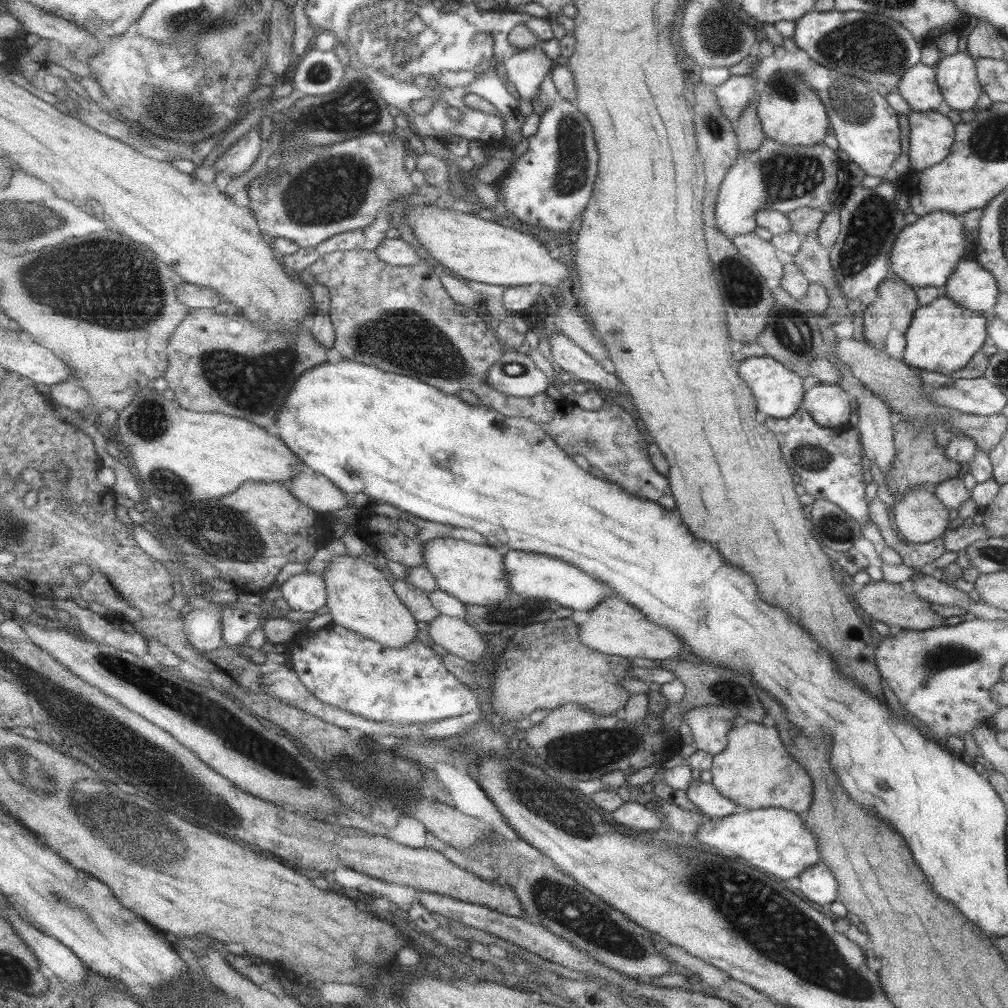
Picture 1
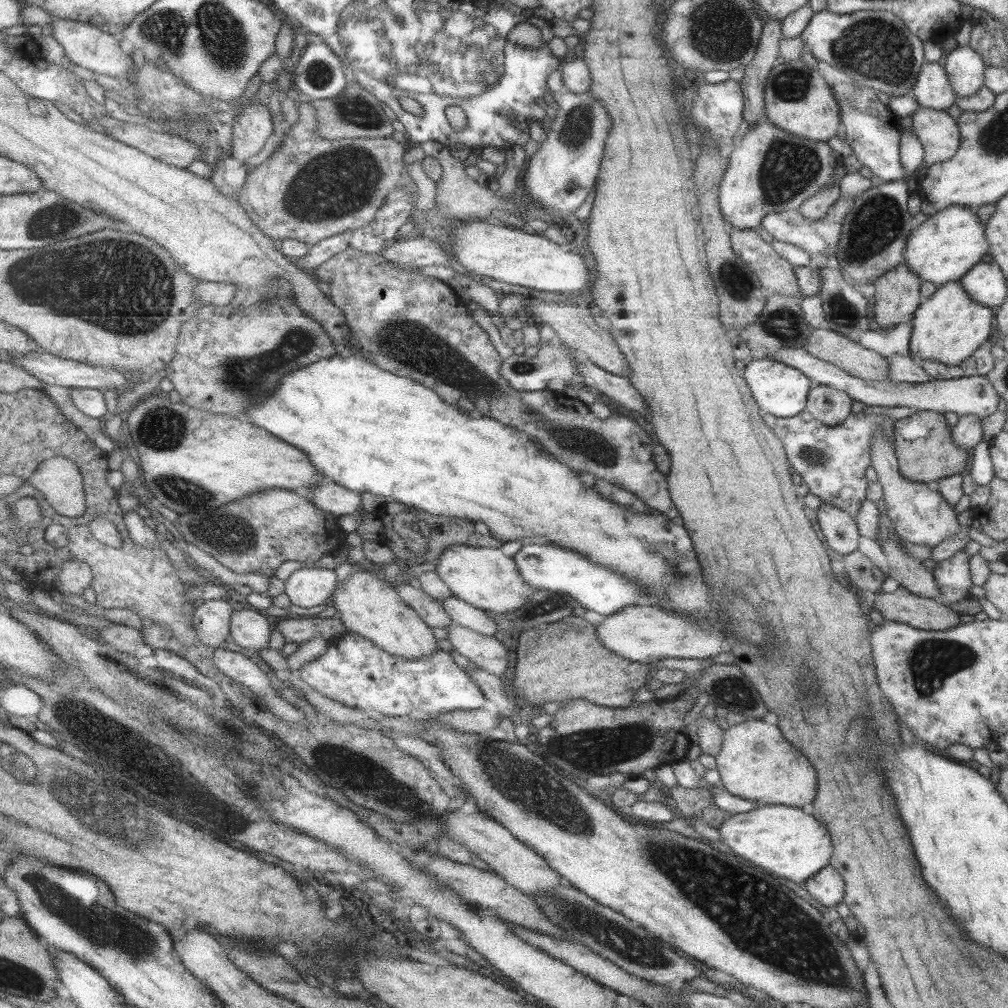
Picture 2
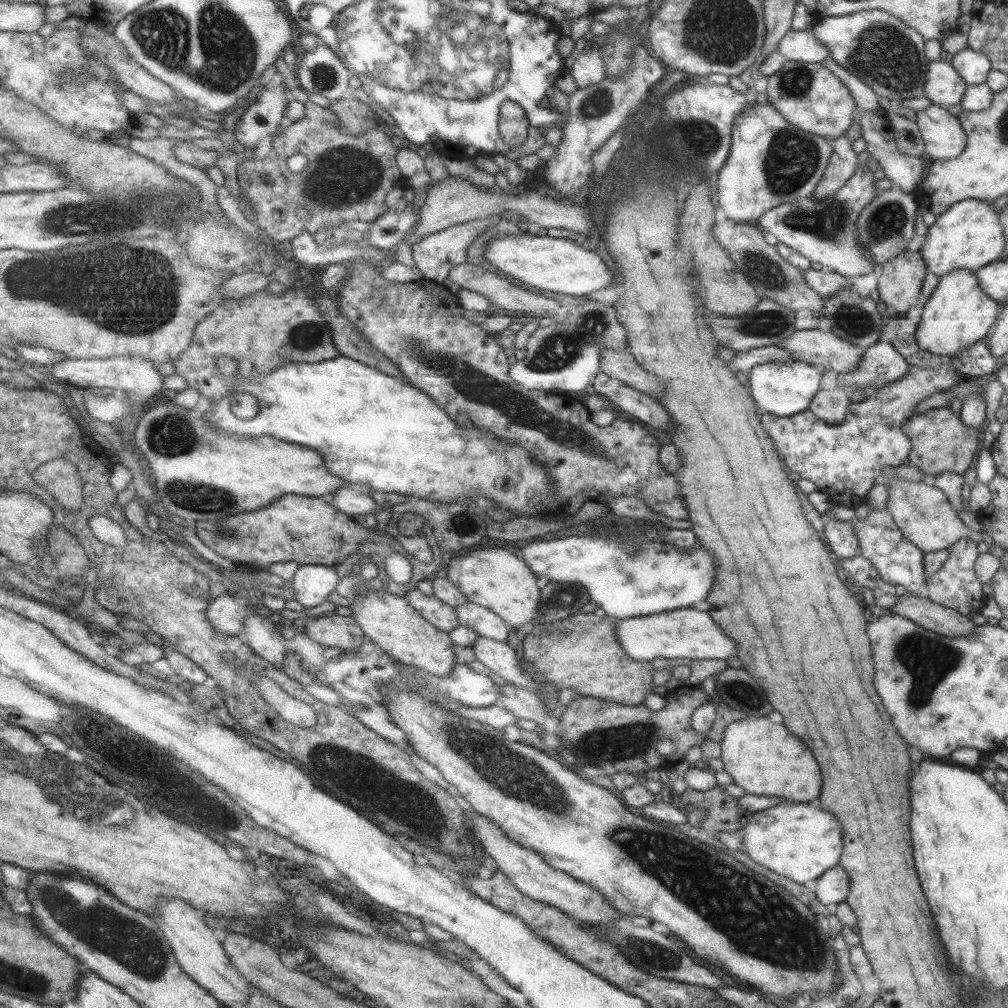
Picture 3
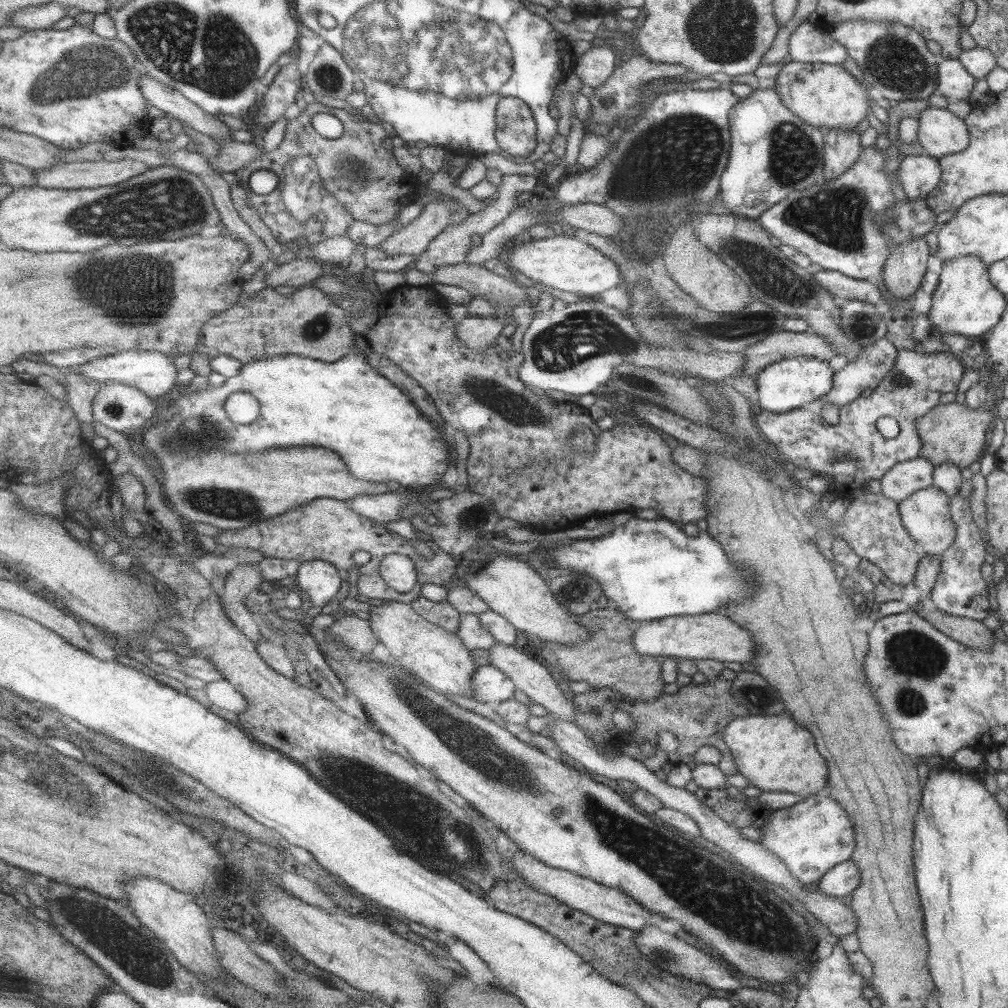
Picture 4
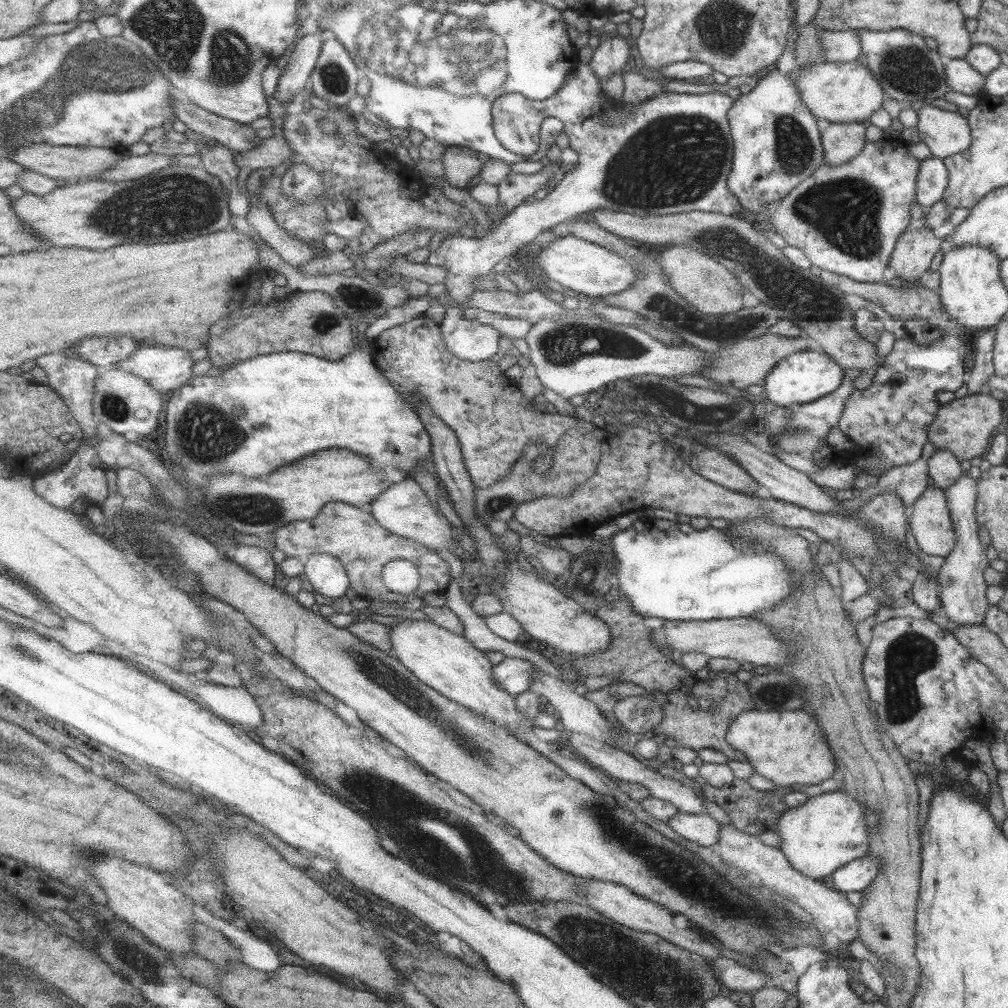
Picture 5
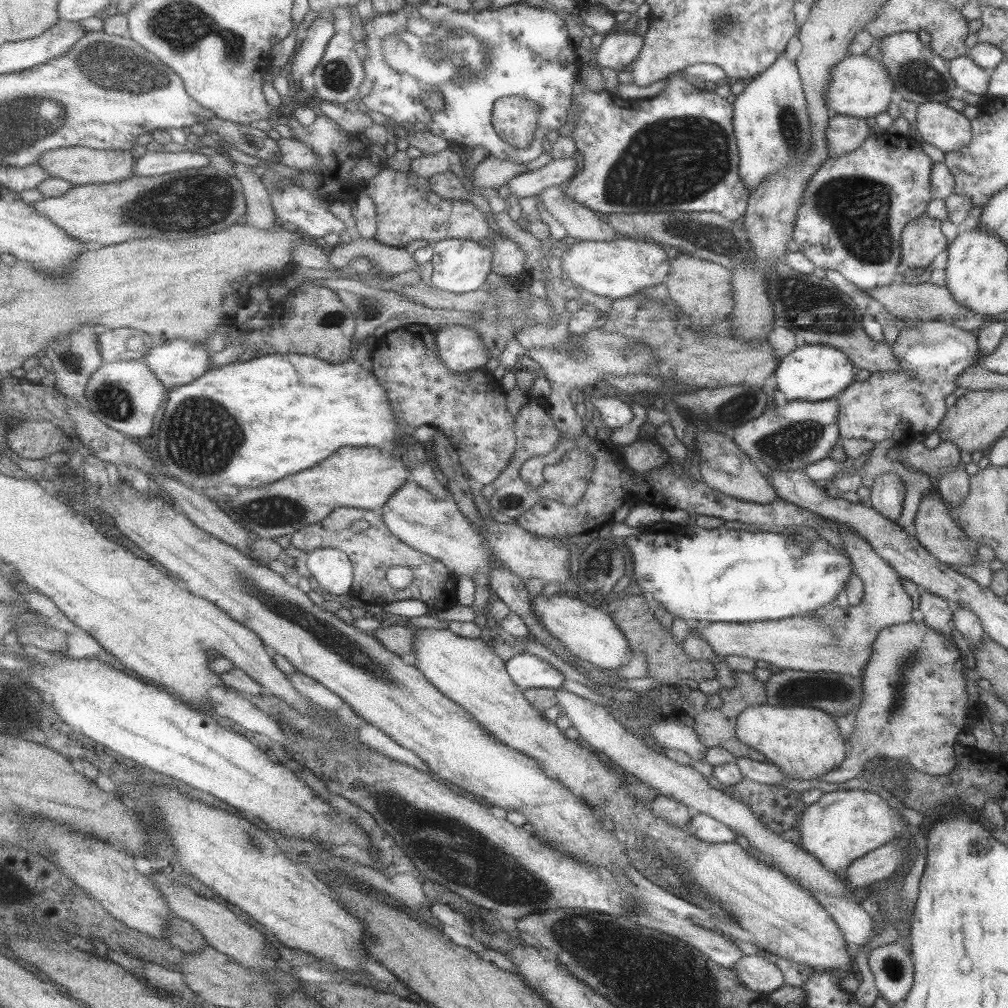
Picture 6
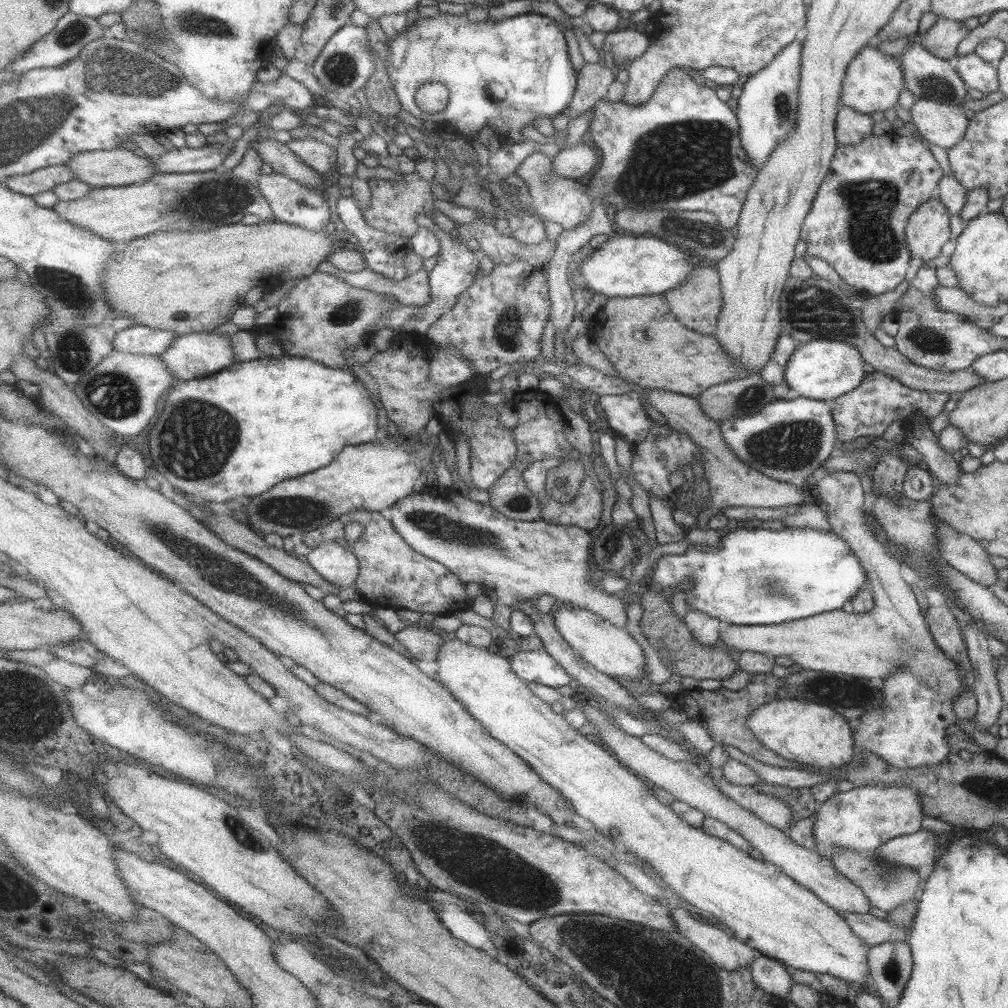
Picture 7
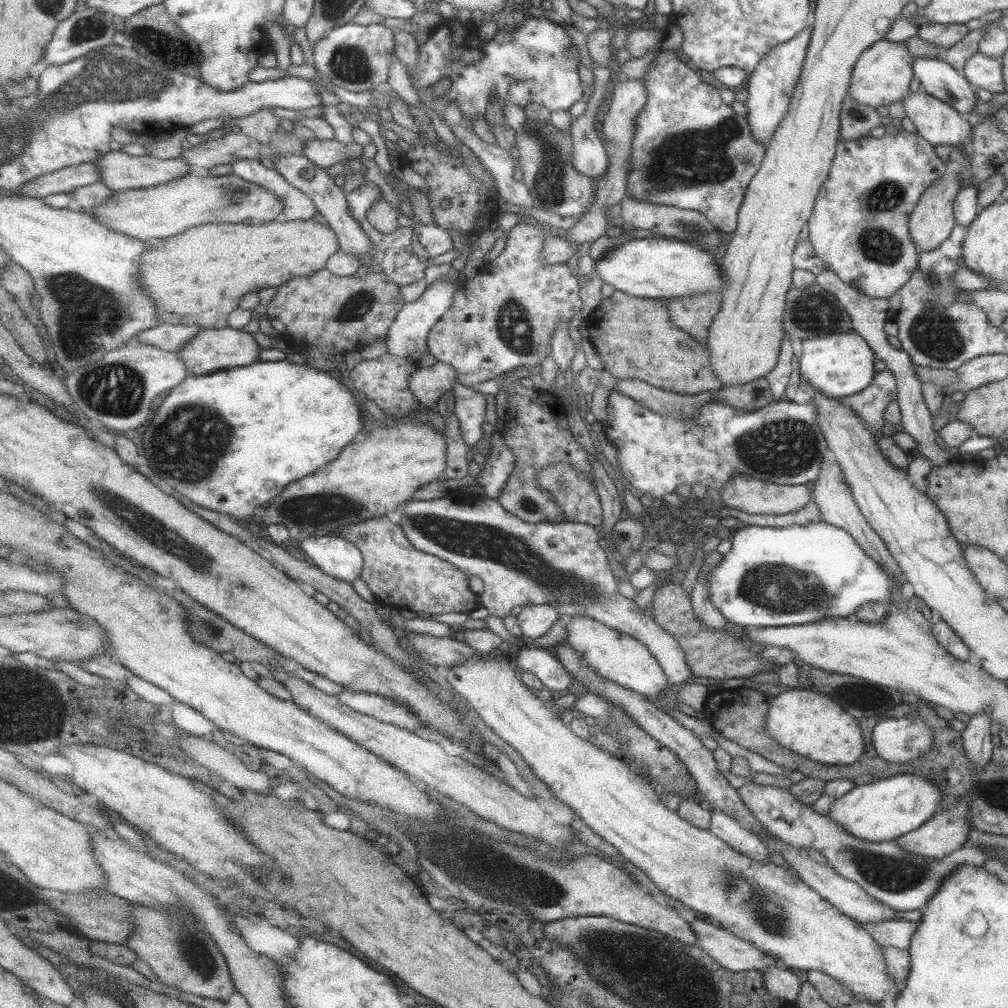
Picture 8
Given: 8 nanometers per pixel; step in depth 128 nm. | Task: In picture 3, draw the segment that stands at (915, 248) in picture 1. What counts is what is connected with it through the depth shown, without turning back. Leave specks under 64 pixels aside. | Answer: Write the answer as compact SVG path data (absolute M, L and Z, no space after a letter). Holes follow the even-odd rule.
M966 199L937 215L919 250L928 270L939 277L953 270L964 269L975 273L989 262L1000 260L1005 238L998 212L991 202Z

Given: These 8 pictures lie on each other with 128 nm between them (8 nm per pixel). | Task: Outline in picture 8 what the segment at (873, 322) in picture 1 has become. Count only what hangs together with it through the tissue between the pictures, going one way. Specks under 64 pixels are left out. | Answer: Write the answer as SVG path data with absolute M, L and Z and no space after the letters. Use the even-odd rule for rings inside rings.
M951 161L947 163L945 165L945 173L937 182L932 184L932 187L926 189L922 197L920 197L920 201L910 213L910 238L923 252L932 252L935 248L939 248L957 225L953 207L954 200L956 200L960 190L962 190L962 184L958 181L958 176L958 165Z

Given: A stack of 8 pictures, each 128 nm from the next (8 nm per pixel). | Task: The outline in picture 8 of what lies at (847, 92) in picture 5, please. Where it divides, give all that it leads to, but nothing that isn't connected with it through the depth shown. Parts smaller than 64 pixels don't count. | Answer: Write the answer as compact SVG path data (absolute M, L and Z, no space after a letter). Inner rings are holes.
M882 39L862 52L852 70L852 80L848 90L849 97L860 104L872 106L890 106L892 102L904 101L910 94L910 84L914 77L915 56L908 52L904 42L894 43Z

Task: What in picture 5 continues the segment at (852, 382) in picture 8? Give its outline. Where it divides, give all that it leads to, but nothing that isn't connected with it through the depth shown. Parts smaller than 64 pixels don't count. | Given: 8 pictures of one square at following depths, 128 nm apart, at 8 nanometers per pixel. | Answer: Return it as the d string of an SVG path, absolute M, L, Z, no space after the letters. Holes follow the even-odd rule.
M808 349L804 352L793 352L782 359L764 380L766 392L764 397L779 407L787 407L790 404L804 404L814 402L829 392L834 392L841 386L844 372L831 355Z

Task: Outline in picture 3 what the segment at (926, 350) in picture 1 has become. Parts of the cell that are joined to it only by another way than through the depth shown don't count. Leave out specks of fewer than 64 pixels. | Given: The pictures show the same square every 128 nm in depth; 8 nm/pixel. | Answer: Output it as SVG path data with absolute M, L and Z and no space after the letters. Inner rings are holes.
M964 269L953 270L940 277L936 290L926 301L922 320L917 324L916 342L920 350L927 350L932 354L958 354L986 337L990 328L996 324L1002 304L992 300L982 290L974 272Z

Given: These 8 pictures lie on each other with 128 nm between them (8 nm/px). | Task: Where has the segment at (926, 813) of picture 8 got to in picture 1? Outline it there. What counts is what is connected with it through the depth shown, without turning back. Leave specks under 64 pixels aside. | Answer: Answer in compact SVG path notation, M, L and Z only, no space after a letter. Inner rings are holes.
M784 808L744 809L723 818L708 818L693 835L698 843L706 844L724 856L734 854L736 858L742 858L752 866L784 880L800 876L805 868L821 860L817 838L809 831L803 815Z

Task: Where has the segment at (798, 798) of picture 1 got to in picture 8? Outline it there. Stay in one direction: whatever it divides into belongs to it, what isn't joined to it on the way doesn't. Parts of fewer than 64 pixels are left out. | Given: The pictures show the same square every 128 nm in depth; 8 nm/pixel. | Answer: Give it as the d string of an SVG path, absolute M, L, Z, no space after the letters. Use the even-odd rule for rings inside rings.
M787 688L770 699L765 731L782 748L828 765L854 764L864 754L864 739L858 719L819 690Z

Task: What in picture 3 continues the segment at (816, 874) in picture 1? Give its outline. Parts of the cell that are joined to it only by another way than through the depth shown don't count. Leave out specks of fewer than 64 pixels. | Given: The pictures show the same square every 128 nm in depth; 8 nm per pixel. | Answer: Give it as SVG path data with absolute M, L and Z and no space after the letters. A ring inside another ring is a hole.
M838 864L817 878L815 893L822 904L839 904L847 899L850 877Z

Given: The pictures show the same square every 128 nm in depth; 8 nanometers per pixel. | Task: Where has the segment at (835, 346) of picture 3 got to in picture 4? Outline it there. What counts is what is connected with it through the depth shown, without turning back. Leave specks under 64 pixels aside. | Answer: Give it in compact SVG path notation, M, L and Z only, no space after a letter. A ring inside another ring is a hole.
M783 331L770 334L768 337L762 339L756 344L752 343L747 345L742 354L745 356L747 361L743 368L743 372L741 372L740 375L752 377L756 377L757 372L762 370L766 365L779 360L806 356L830 362L830 359L833 356L838 356L837 350L828 339L824 338L824 336L818 336L818 334L814 334L810 331L802 333Z

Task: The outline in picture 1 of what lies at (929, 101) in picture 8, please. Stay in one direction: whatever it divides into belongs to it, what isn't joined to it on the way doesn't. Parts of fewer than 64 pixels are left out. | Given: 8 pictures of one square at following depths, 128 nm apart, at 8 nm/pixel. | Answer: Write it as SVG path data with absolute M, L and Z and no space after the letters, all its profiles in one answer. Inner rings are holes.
M945 110L912 111L909 122L910 170L921 171L941 163L950 154L956 136L955 125L946 116Z

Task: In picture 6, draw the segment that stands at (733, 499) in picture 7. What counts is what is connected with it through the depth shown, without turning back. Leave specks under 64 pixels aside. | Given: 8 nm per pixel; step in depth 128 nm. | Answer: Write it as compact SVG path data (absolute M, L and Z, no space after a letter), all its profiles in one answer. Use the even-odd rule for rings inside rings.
M699 432L696 440L701 456L701 475L702 480L712 488L726 493L727 495L749 500L752 502L766 504L773 500L780 499L776 494L775 488L767 482L765 474L754 464L750 457L735 443L733 437L729 437L722 432Z

